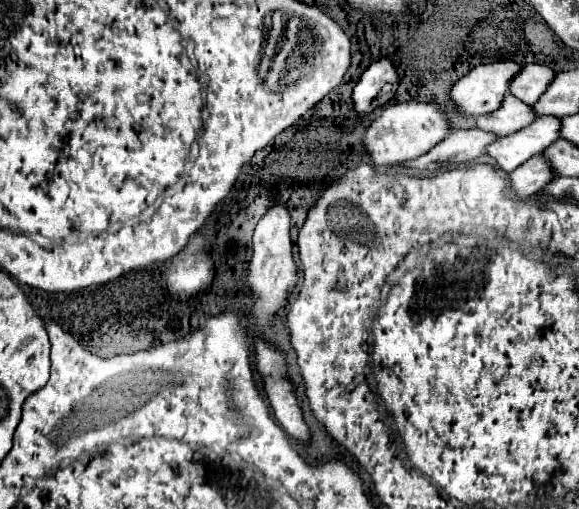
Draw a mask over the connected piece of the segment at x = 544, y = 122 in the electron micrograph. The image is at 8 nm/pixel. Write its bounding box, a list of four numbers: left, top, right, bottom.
[485,116,559,172]

